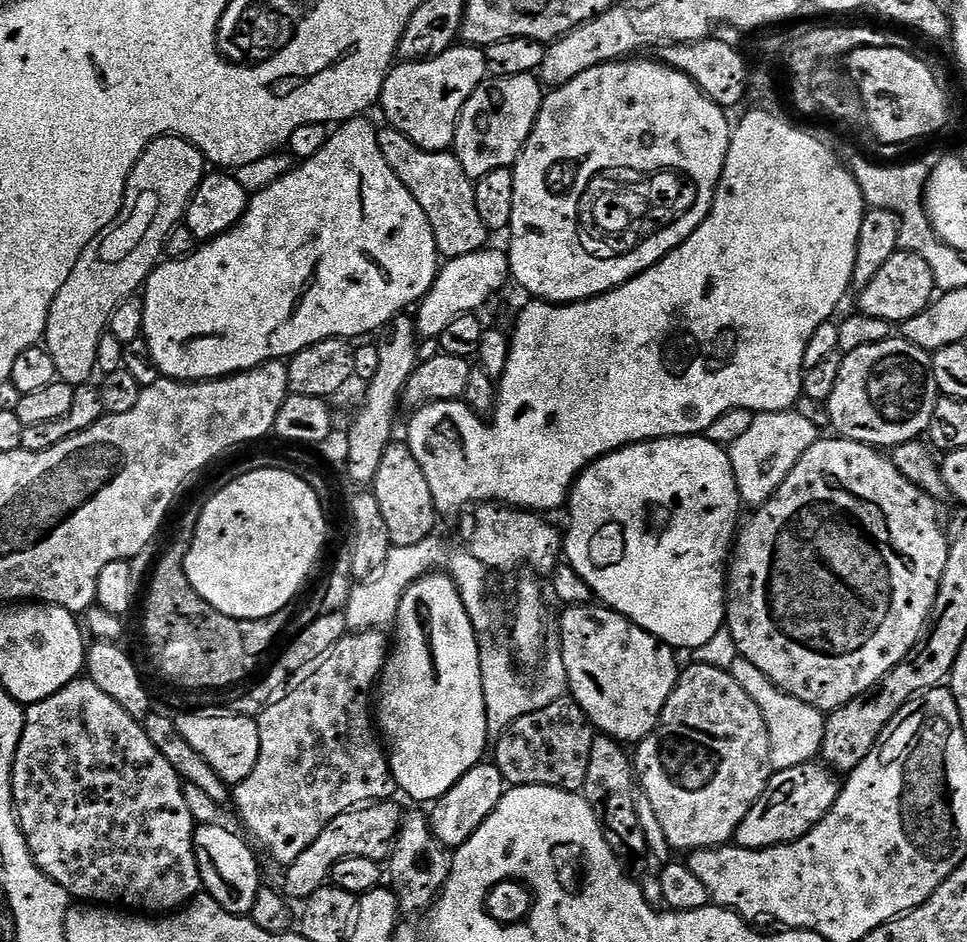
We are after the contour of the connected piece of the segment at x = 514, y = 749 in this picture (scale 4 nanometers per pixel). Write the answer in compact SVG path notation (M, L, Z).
M571 698L555 700L542 710L518 718L505 732L495 737L494 763L508 786L550 786L577 794L583 793L586 769L590 767L590 746L597 733L588 716Z

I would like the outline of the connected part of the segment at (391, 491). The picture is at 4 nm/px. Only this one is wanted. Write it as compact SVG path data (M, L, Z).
M393 442L386 446L370 488L378 498L382 519L386 521L386 530L390 530L393 545L415 546L422 542L422 538L437 531L438 513L430 494L430 482L426 482L426 474L422 474L422 466L418 466L418 458L414 458L407 443Z

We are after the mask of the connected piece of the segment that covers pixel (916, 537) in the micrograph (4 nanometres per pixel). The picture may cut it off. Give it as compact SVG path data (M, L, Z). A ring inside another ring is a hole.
M821 438L814 442L814 446L810 446L810 450L806 450L806 454L802 454L802 458L794 466L794 470L782 482L782 486L778 486L778 490L771 496L766 503L759 505L755 509L756 512L752 516L752 521L748 525L739 529L738 535L734 541L734 551L730 556L730 567L726 572L726 632L736 639L736 648L741 657L750 662L754 662L754 666L758 666L758 670L762 670L762 674L766 674L766 678L770 678L779 688L784 689L786 694L798 696L802 702L807 704L815 704L816 709L825 714L832 711L834 706L847 704L850 698L859 698L864 695L865 691L873 687L874 682L884 679L884 675L890 670L894 670L894 666L898 662L902 662L902 658L906 658L906 654L910 654L912 647L918 643L920 636L924 633L924 625L928 622L928 615L932 613L932 607L936 601L938 594L938 586L942 582L942 570L946 570L946 562L948 561L948 545L950 543L950 532L944 529L944 516L940 513L941 501L937 497L932 496L928 492L923 492L917 484L910 482L902 473L896 471L895 464L891 463L887 455L882 454L881 449L871 448L868 444L862 442L854 442L853 440L845 440L843 438Z

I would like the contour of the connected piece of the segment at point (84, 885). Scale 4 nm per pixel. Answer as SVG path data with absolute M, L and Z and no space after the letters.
M77 678L50 698L27 705L24 729L12 763L12 803L16 806L20 833L26 838L34 862L45 876L66 889L69 897L77 901L91 902L96 906L115 906L132 914L172 914L201 895L200 871L194 854L194 834L198 825L190 814L190 806L186 806L180 775L170 762L166 762L166 758L162 758L162 754L158 754L158 750L154 750L154 742L146 738L143 723L130 718L130 714L126 714L126 710L122 710L122 706L118 706L118 702L114 702L114 698L110 698L110 694L103 692L93 680Z

